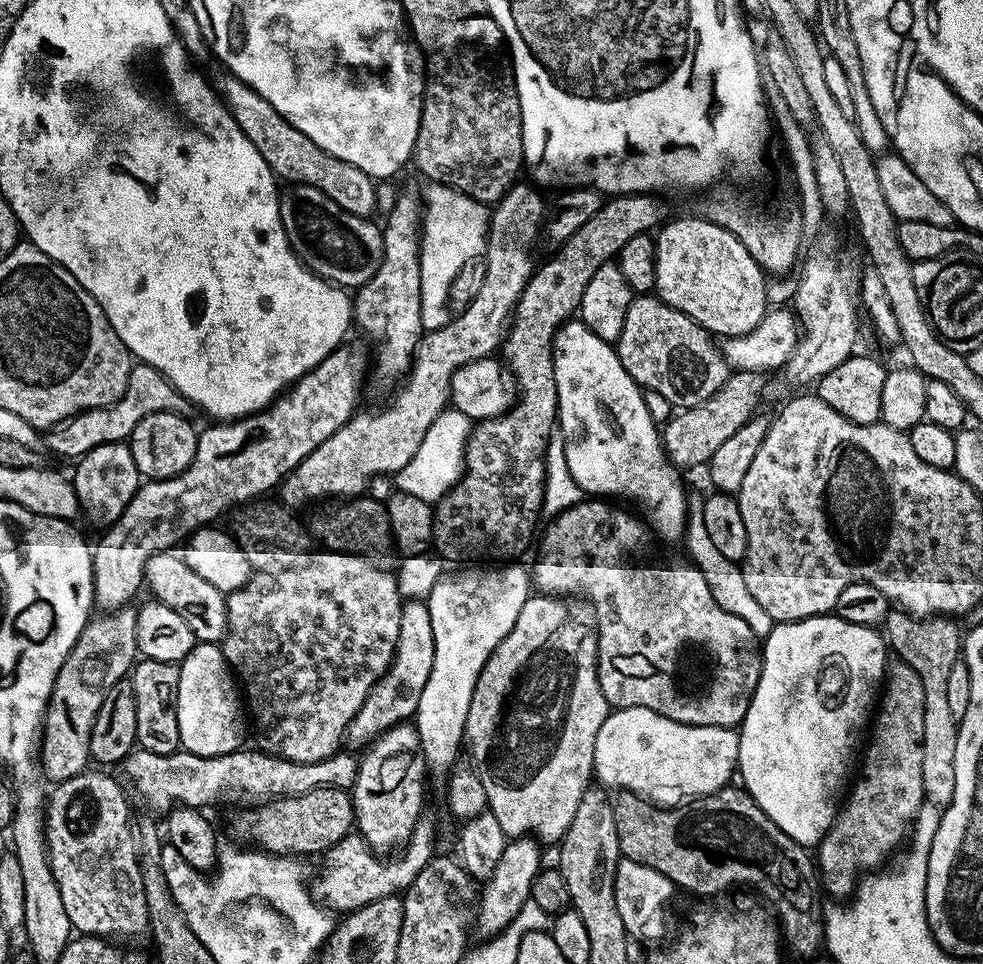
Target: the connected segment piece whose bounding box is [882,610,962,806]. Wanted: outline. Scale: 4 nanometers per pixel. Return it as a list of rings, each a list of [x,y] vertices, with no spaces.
[[[899,610],[889,611],[882,625],[886,643],[893,653],[898,655],[899,663],[910,666],[914,674],[922,682],[924,691],[924,709],[922,710],[922,786],[927,803],[947,806],[954,798],[954,750],[958,750],[958,722],[950,714],[950,705],[946,695],[946,685],[950,678],[950,670],[962,656],[962,631],[952,618],[936,618],[931,622],[921,622],[917,617]]]

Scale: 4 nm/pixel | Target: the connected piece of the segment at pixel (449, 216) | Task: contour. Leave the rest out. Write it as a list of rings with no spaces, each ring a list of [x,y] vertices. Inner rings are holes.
[[[433,183],[432,189],[426,192],[426,203],[422,208],[422,235],[420,237],[420,273],[422,274],[422,311],[420,321],[428,332],[446,326],[450,313],[444,309],[448,300],[448,291],[452,288],[452,279],[467,266],[471,260],[479,261],[488,247],[488,225],[490,223],[489,205],[470,198],[459,188],[451,184]]]

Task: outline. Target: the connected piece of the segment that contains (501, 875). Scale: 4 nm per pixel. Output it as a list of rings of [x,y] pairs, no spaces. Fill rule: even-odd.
[[[512,838],[502,850],[502,859],[494,868],[494,874],[483,881],[478,892],[478,911],[474,916],[474,928],[481,932],[481,937],[491,938],[503,932],[508,924],[522,910],[524,903],[532,894],[534,878],[542,871],[540,864],[541,845],[532,838]]]

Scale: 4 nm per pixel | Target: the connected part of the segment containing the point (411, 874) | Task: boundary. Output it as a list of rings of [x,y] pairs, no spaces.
[[[422,818],[416,823],[412,838],[404,845],[402,854],[393,855],[391,858],[381,858],[373,852],[363,836],[350,834],[328,849],[326,853],[328,865],[321,870],[320,877],[316,881],[311,881],[310,891],[321,904],[336,914],[354,912],[358,908],[365,908],[367,904],[378,898],[403,893],[412,885],[414,878],[418,878],[420,871],[434,859],[432,843],[435,840],[435,826],[428,821],[428,818]]]

